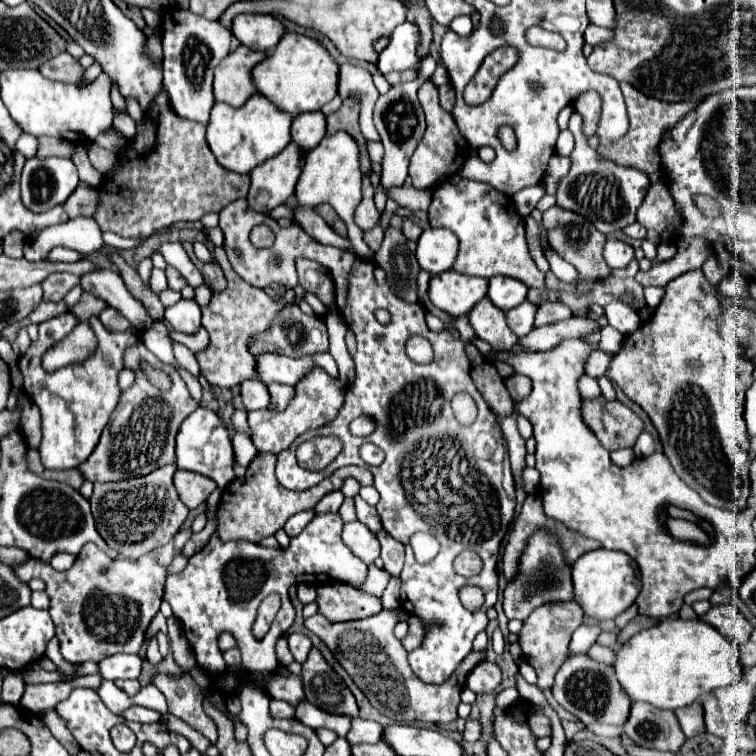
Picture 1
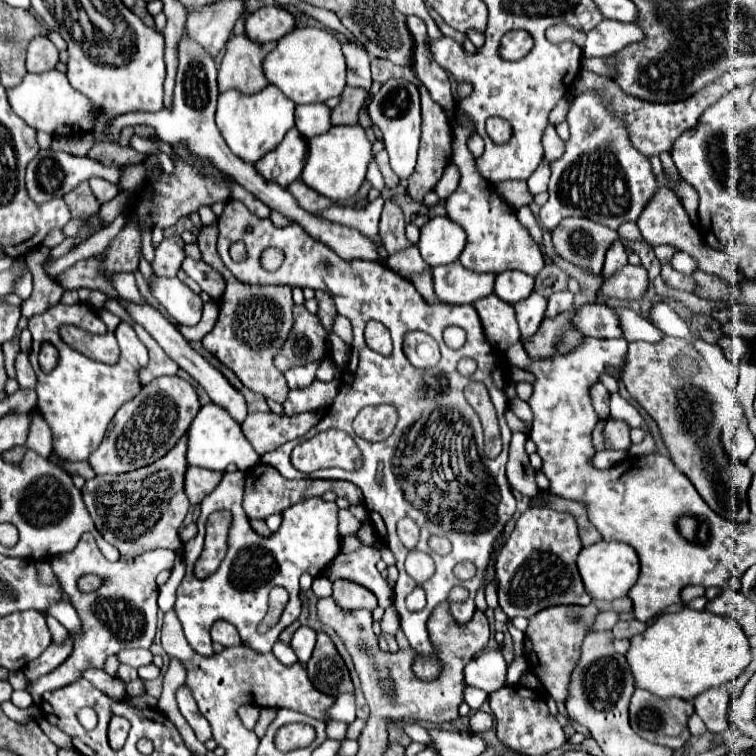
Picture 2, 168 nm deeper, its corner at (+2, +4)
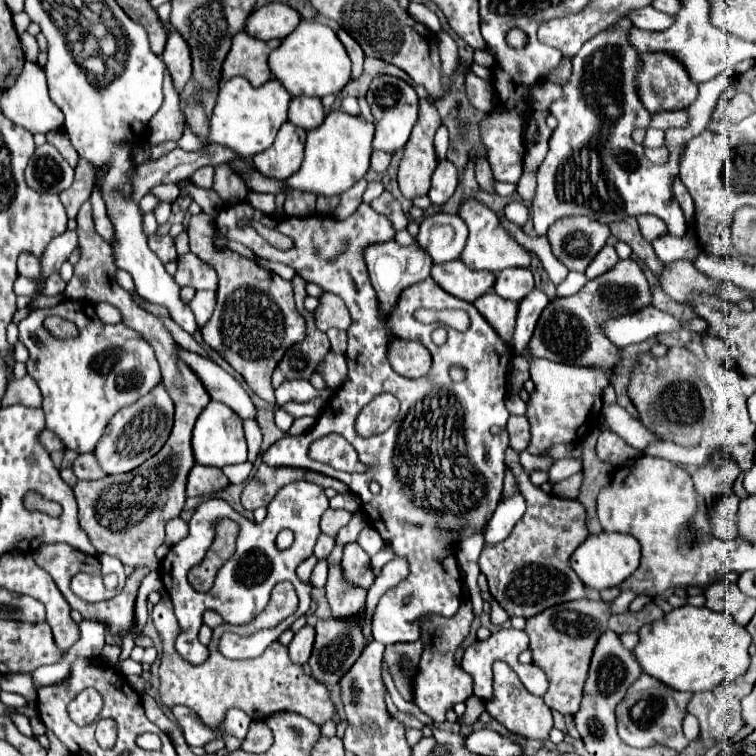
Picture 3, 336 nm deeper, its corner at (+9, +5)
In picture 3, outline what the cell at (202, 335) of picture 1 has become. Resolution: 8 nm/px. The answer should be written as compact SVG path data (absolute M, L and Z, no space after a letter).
M196 292L194 300L192 300L192 312L194 312L200 328L210 320L210 316L214 312L214 306L216 306L214 300L216 300L214 292Z

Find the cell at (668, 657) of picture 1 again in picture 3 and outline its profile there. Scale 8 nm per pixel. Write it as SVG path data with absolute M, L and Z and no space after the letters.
M686 604L674 608L662 620L642 626L640 644L634 648L634 654L642 670L666 686L686 692L704 692L714 690L726 680L736 680L748 670L750 644L752 640L746 628L736 624L728 612Z

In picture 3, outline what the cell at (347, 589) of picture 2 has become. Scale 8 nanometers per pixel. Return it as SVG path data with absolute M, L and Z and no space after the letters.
M356 542L344 548L342 568L344 568L344 578L362 588L370 588L376 578L370 566L370 556Z

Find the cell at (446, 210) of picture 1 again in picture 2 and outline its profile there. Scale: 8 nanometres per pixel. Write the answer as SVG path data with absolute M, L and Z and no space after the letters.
M469 121L453 129L453 163L459 167L461 181L459 187L445 199L445 211L451 221L461 225L467 233L465 249L459 257L461 265L479 273L503 273L507 269L517 269L527 275L537 275L543 269L543 255L537 243L531 239L529 231L519 223L515 209L497 193L497 189L487 183L475 169L475 159L467 149L467 137L471 137L473 127Z

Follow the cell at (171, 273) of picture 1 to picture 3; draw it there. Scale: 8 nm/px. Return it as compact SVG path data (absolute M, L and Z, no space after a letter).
M152 234L152 236L148 238L148 244L150 244L152 252L154 252L164 264L178 258L178 256L176 256L176 248L174 248L174 240L172 240L172 236L168 236L168 234L166 234L166 236Z

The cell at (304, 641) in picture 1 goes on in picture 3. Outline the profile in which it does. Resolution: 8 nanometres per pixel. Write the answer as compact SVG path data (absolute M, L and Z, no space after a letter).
M304 626L302 630L296 632L294 640L288 646L292 662L294 664L306 664L308 658L310 658L312 646L314 646L314 628L312 626Z

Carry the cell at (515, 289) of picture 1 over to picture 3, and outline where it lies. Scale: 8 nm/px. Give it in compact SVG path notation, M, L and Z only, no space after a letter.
M508 268L496 276L494 292L506 300L522 300L534 290L534 276L530 268Z

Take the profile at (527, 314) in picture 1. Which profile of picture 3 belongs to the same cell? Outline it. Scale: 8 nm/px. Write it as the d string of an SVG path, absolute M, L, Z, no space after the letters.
M532 290L526 298L520 300L520 310L518 310L518 322L516 322L516 330L512 336L512 350L516 354L522 352L522 348L530 342L530 336L534 332L536 320L540 318L542 310L548 306L548 296L540 290Z

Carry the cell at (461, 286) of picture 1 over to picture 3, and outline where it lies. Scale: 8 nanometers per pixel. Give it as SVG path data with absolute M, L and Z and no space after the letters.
M452 260L432 268L432 278L438 286L460 300L474 302L488 294L496 282L496 276L488 270L472 270L462 260Z

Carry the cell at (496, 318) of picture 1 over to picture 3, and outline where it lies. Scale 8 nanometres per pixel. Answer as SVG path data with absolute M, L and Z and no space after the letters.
M488 292L488 294L480 296L474 302L474 306L494 326L494 330L500 334L500 338L504 338L506 342L510 342L510 338L514 334L514 326L516 326L518 302L504 300L498 294Z

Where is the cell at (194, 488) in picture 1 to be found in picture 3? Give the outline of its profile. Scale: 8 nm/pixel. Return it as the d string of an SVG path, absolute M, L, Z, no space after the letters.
M196 464L188 476L188 496L214 496L230 486L230 480L222 474L220 468Z

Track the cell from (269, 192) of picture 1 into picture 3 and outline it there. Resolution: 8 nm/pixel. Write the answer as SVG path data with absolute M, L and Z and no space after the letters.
M284 122L282 128L278 130L274 144L268 150L256 154L252 162L254 168L264 176L286 180L300 168L302 156L304 156L304 142L300 140L296 126L292 122Z

